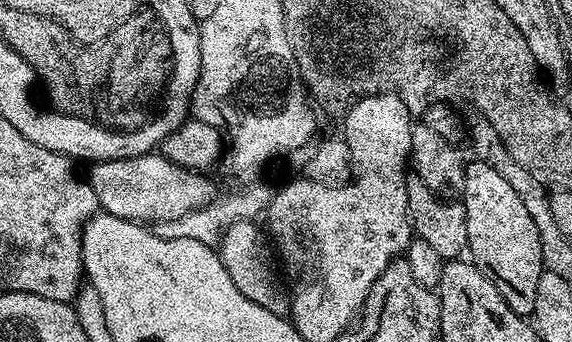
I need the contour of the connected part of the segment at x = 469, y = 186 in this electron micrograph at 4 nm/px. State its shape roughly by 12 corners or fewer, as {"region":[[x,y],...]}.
{"region":[[466,165],[468,257],[511,312],[532,315],[545,261],[531,206]]}

